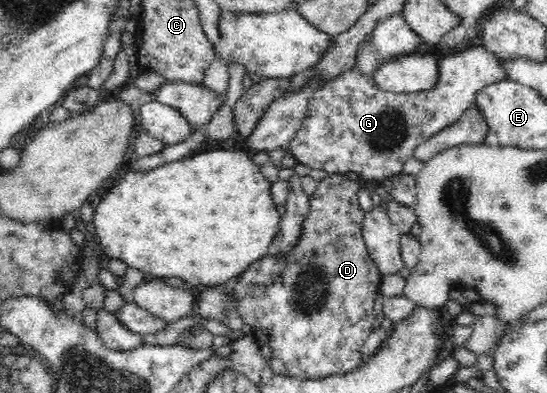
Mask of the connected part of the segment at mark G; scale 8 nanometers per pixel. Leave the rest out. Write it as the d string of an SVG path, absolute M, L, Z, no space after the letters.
M484 46L471 47L459 53L453 53L452 55L443 56L438 60L438 79L437 82L433 85L433 88L429 90L419 91L419 92L391 92L381 90L374 85L373 77L371 74L361 74L357 72L356 69L351 69L345 72L342 72L339 76L336 76L333 80L325 82L311 98L309 98L309 108L307 108L307 114L303 118L303 124L299 128L299 132L295 134L295 138L289 142L287 152L290 152L293 155L298 163L305 164L313 170L313 173L319 169L327 171L329 174L339 173L346 174L347 172L357 172L358 175L362 176L365 180L384 180L391 176L395 176L402 171L403 164L413 157L413 151L423 144L425 140L431 138L434 134L437 134L442 128L457 122L463 113L473 106L475 95L478 90L481 88L489 86L499 82L500 80L505 80L505 71L502 68L500 63L501 59L497 57L493 52L489 52Z

